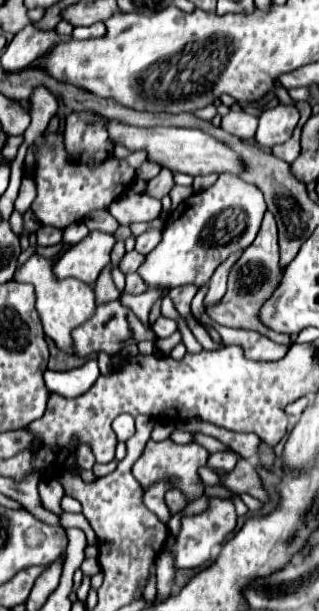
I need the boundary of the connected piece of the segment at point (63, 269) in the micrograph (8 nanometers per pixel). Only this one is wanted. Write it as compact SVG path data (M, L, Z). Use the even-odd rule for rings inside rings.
M99 230L89 232L79 244L71 246L55 266L57 278L77 278L85 284L93 284L99 272L109 264L109 254L115 246L115 236Z

